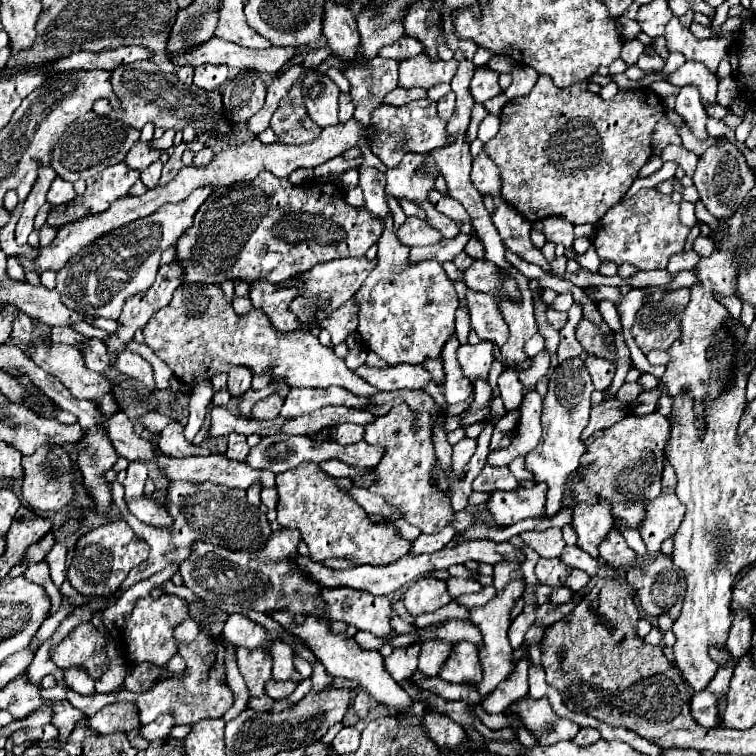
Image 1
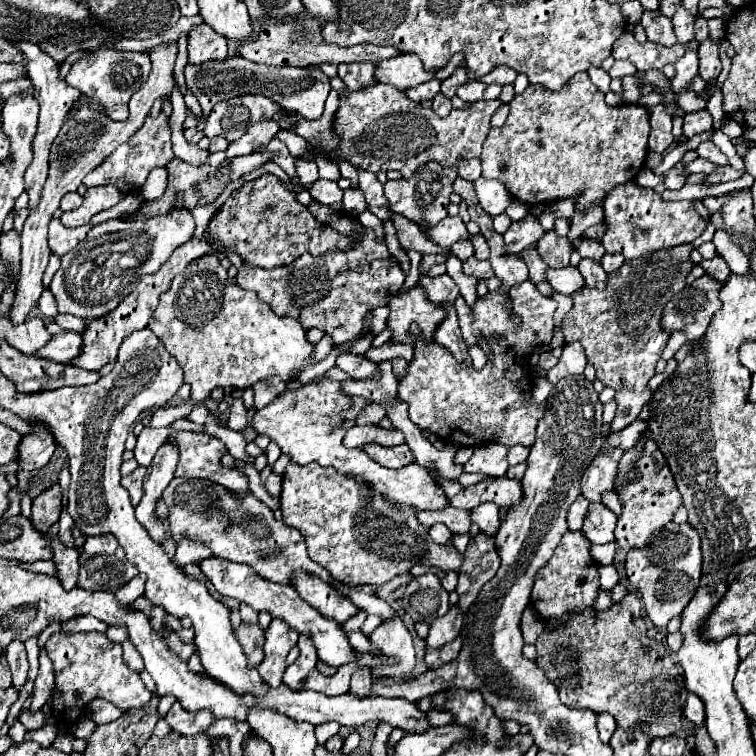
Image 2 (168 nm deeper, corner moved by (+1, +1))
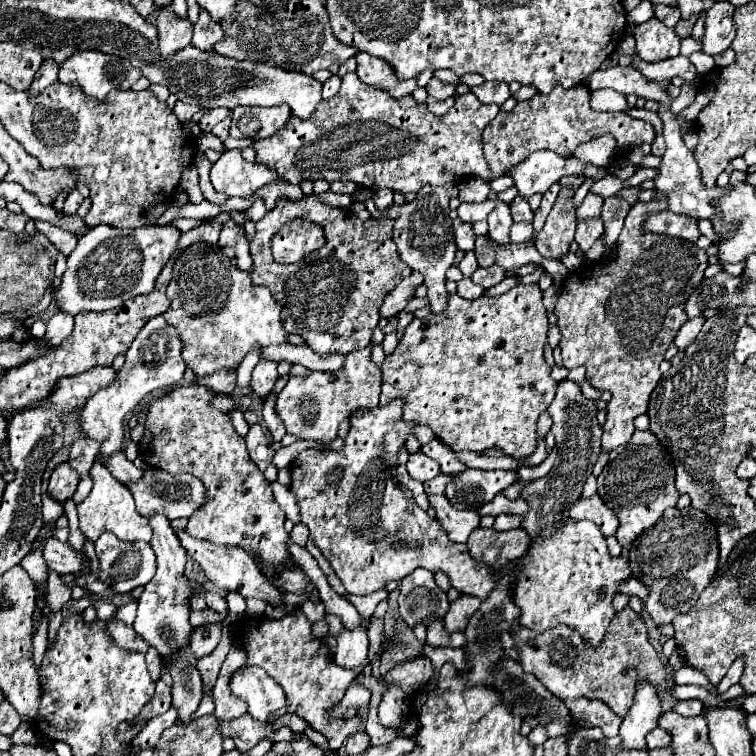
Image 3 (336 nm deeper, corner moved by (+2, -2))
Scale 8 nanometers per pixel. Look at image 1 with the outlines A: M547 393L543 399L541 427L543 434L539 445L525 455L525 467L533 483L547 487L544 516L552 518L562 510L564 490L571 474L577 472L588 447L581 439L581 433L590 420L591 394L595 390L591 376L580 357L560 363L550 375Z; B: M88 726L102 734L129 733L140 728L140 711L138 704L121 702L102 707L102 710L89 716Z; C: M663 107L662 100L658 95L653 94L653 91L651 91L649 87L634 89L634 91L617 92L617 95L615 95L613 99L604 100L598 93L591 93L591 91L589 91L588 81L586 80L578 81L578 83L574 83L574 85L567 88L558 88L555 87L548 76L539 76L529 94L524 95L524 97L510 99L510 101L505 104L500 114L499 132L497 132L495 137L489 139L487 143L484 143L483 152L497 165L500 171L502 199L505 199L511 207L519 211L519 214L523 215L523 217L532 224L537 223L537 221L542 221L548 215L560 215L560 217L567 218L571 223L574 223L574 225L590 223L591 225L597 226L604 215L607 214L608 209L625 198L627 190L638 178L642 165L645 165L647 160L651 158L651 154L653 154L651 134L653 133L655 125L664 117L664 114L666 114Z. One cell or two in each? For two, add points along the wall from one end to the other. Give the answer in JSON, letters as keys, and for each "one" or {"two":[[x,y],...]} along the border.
{"A":"one","B":"one","C":"one"}

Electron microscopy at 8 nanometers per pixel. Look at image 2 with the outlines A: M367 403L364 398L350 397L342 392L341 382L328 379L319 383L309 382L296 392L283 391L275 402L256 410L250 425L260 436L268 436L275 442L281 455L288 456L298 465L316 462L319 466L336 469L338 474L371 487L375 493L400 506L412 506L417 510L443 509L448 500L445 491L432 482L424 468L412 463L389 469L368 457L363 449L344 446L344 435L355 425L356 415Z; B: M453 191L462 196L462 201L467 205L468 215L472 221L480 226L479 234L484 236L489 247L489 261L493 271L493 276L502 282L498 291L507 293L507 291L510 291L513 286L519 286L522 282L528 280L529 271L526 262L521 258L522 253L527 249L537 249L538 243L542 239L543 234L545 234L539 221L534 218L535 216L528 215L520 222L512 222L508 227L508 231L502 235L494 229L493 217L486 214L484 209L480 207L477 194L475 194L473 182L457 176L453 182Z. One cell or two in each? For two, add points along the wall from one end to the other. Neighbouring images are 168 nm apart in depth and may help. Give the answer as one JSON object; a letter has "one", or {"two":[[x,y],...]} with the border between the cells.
{"A":"one","B":{"two":[[503,235],[502,239],[505,248],[510,253],[520,257]]}}

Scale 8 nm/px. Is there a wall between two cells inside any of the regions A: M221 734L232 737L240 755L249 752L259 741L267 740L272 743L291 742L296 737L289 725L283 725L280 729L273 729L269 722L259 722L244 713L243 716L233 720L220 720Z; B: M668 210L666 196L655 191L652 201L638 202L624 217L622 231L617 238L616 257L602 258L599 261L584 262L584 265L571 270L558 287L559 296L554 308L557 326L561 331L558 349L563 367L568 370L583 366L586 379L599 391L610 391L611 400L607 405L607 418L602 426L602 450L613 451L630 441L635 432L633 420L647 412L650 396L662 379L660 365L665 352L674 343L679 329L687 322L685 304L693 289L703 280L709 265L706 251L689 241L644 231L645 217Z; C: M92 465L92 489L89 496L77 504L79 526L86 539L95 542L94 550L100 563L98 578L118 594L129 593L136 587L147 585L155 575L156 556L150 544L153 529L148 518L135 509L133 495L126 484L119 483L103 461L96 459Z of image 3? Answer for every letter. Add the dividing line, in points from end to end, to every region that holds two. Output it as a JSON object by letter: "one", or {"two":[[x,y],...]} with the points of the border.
{"A":"one","B":"one","C":{"two":[[96,541],[103,532],[109,531],[123,540],[143,540],[149,542]]}}

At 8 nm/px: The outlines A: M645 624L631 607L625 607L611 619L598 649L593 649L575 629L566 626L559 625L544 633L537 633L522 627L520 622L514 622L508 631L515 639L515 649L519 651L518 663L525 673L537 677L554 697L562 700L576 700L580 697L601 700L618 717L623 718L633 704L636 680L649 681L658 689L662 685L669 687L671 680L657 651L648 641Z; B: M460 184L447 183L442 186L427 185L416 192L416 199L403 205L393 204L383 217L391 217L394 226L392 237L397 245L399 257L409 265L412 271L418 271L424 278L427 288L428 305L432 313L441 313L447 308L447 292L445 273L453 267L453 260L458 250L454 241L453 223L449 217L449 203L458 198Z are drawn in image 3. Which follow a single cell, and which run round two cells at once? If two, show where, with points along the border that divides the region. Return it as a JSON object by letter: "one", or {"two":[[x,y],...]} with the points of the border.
{"A":"one","B":"one"}

